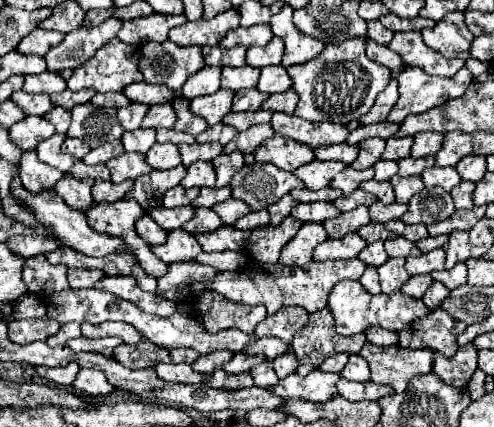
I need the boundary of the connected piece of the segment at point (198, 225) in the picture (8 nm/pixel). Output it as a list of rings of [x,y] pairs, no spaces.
[[[195,208],[195,216],[193,220],[187,220],[183,224],[183,230],[195,234],[195,232],[211,232],[217,230],[221,226],[221,218],[217,216],[217,212],[213,212],[213,208]]]

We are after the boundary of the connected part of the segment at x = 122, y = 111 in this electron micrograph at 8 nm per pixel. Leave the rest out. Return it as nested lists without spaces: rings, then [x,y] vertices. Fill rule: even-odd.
[[[131,102],[129,106],[119,108],[117,116],[119,116],[125,130],[135,130],[135,128],[139,128],[139,124],[141,124],[143,116],[147,114],[147,110],[149,110],[149,106],[139,104],[139,102]]]

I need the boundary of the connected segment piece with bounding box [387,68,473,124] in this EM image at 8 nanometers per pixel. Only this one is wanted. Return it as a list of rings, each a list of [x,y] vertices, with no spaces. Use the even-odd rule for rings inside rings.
[[[405,68],[399,80],[399,100],[389,112],[389,122],[403,122],[409,114],[423,114],[435,106],[441,106],[453,98],[459,98],[473,76],[467,68],[453,78],[437,78],[425,74],[421,68]]]

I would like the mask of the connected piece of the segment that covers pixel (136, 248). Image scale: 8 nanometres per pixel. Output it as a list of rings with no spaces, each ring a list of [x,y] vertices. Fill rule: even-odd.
[[[117,200],[113,204],[93,204],[93,208],[89,208],[85,214],[93,230],[121,236],[131,248],[131,252],[137,256],[139,264],[147,274],[157,278],[165,272],[165,264],[155,264],[159,260],[153,256],[149,244],[145,244],[145,240],[141,240],[141,236],[135,232],[135,222],[141,216],[145,216],[145,210],[141,208],[141,204],[137,204],[135,200]]]

